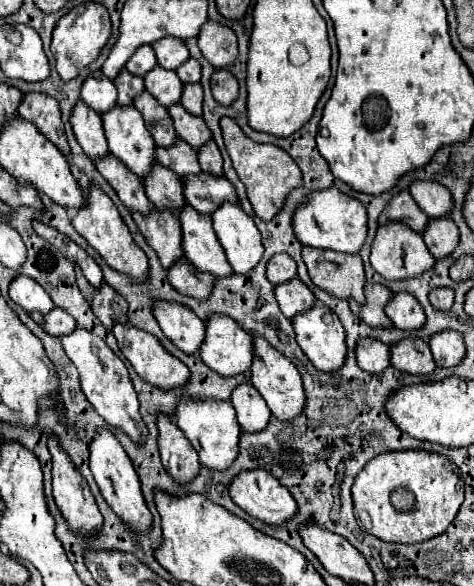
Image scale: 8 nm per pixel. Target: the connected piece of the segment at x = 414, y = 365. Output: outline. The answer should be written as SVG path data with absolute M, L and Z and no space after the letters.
M404 339L390 347L390 363L410 375L430 375L436 369L430 347L422 339Z

